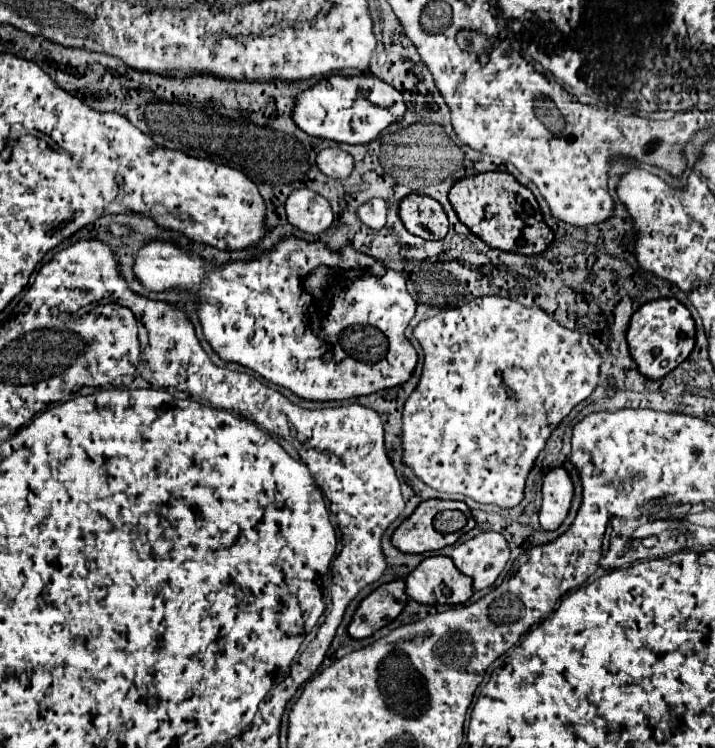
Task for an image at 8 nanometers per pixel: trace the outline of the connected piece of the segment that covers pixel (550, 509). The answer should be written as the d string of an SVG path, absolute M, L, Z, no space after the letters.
M558 467L546 473L542 485L542 497L544 499L540 509L540 525L544 531L554 531L566 519L574 497L574 485L566 469Z

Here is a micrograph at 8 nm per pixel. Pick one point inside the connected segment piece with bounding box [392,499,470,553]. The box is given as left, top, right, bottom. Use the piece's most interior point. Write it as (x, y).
(415, 535)

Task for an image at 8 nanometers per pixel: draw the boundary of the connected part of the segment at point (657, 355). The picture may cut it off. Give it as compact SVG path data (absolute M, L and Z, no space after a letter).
M674 297L648 301L632 315L630 329L628 329L628 345L632 357L636 359L640 371L646 377L662 379L664 375L668 375L690 355L694 343L696 343L694 319L690 311Z

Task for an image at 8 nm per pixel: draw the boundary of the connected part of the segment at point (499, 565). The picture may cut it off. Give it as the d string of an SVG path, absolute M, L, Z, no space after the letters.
M480 533L456 545L450 553L456 569L474 581L474 591L490 587L502 573L508 557L510 549L500 533Z

